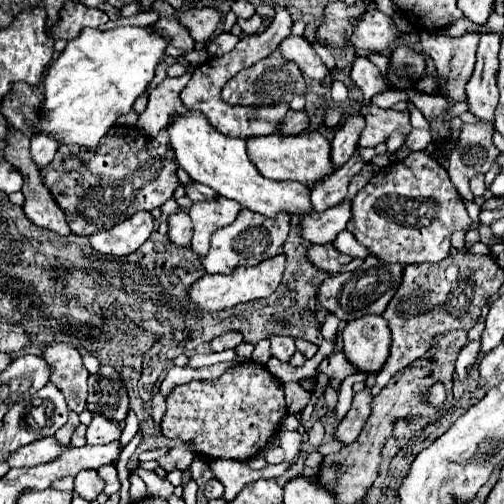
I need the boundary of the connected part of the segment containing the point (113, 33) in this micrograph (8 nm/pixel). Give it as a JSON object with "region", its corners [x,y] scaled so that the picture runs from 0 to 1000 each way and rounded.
{"region":[[[308,50],[292,54],[224,54],[212,62],[169,54],[161,69],[133,85],[129,101],[89,145],[85,181],[89,200],[81,212],[77,264],[101,264],[117,284],[153,284],[188,296],[196,276],[228,248],[228,240],[256,224],[268,200],[288,185],[296,161],[308,153],[308,133],[327,113],[335,73],[308,62]]]}

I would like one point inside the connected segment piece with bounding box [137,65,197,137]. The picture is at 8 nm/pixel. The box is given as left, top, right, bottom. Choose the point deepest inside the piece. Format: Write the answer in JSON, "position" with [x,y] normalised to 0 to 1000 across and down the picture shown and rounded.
{"position":[325,198]}

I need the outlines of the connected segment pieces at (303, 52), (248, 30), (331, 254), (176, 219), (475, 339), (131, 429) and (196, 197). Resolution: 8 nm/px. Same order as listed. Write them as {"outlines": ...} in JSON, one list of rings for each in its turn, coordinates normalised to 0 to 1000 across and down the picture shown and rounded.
{"outlines":[[[[589,69],[565,73],[565,81],[558,81],[554,89],[554,105],[565,113],[565,121],[589,125],[589,133],[617,157],[637,161],[653,145],[653,137],[641,129],[641,121],[633,117],[633,109],[605,73]]],[[[502,30],[498,38],[470,38],[470,50],[482,58],[486,69],[502,69],[502,65],[510,65],[518,58],[522,38],[514,30]]],[[[661,482],[649,486],[617,486],[613,494],[613,514],[641,538],[669,542],[685,522],[692,522],[700,510],[688,502],[677,502],[661,490]]],[[[359,415],[355,423],[335,427],[331,442],[335,442],[335,458],[331,458],[335,478],[343,478],[343,486],[351,490],[371,490],[383,470],[383,446],[379,446],[371,419]]],[[[950,633],[946,645],[931,657],[931,677],[927,685],[915,692],[911,708],[907,708],[907,748],[923,752],[931,744],[931,732],[942,724],[946,716],[946,700],[950,700],[950,677],[954,677],[954,661],[958,661],[958,637]]],[[[256,815],[252,827],[248,827],[248,851],[244,851],[244,863],[240,863],[240,871],[244,871],[240,879],[252,883],[264,871],[264,863],[272,859],[272,851],[276,851],[276,831],[264,815]]],[[[383,363],[379,371],[367,371],[371,379],[371,391],[379,399],[431,399],[431,383],[423,383],[423,375],[399,367],[399,363]]]]}

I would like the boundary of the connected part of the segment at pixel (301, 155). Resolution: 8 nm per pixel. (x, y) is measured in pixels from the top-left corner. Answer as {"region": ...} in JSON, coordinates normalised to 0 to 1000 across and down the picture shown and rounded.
{"region":[[[633,260],[573,268],[573,272],[554,268],[554,264],[526,268],[526,272],[502,272],[502,276],[490,276],[490,296],[514,343],[530,355],[589,359],[589,363],[621,371],[633,355],[665,339],[665,327],[657,315],[657,280],[649,280]]]}

